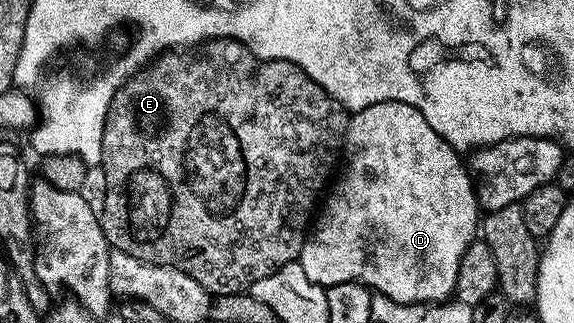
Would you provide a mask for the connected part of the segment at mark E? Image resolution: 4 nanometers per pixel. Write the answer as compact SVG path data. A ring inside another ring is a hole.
M224 38L206 40L204 44L194 44L180 50L163 52L157 59L149 61L145 67L138 68L136 74L130 76L127 82L123 82L123 86L119 86L107 110L99 165L100 171L105 171L105 201L102 202L101 208L99 204L99 219L103 234L116 251L126 252L152 264L166 264L183 270L183 274L195 278L195 282L199 282L199 286L203 286L214 297L246 291L252 284L259 282L259 278L267 278L284 264L292 264L300 257L305 237L310 231L311 221L315 216L315 209L326 191L325 183L328 182L333 167L336 164L338 167L339 157L345 146L345 135L349 129L349 118L350 113L344 106L335 98L331 98L331 94L327 94L327 90L323 90L323 86L316 84L302 68L287 60L261 60L246 44L240 44L238 40ZM203 122L217 122L227 130L227 134L233 140L237 140L237 152L239 152L239 164L241 164L239 172L231 168L231 172L227 170L229 176L225 178L225 172L221 172L221 168L217 170L215 162L213 162L213 170L211 170L211 164L199 164L199 162L189 166L181 164L179 158L185 154L189 156L187 148L195 150L197 144L201 144L193 138L193 134L197 134Z

